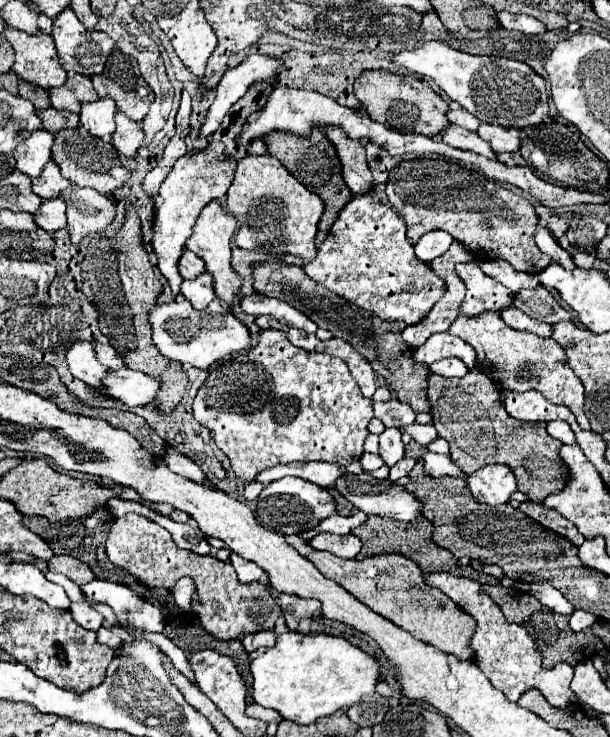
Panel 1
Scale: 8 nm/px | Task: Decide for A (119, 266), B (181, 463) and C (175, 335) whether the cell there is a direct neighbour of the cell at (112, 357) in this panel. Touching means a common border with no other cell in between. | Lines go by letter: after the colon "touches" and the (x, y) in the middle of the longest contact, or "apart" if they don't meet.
A: touches (114, 348)
B: apart
C: apart

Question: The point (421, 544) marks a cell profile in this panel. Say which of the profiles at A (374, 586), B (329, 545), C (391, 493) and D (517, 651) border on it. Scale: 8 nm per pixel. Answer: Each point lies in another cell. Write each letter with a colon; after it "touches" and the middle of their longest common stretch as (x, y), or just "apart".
A: touches (395, 553)
B: touches (361, 543)
C: touches (395, 519)
D: touches (455, 575)

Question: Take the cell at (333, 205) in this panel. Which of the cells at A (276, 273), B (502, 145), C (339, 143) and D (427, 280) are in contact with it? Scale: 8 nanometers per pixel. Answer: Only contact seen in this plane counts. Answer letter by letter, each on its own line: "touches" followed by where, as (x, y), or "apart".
A: apart
B: apart
C: touches (338, 162)
D: touches (339, 212)

